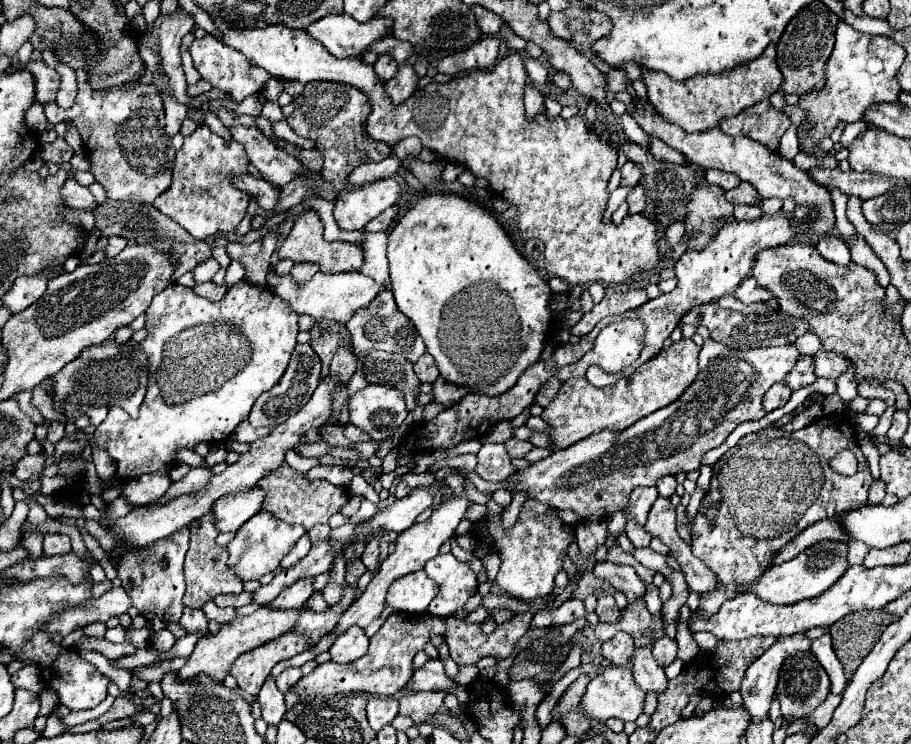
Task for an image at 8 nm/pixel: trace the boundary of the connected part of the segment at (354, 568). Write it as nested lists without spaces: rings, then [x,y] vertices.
[[[361,559],[353,560],[347,565],[346,569],[346,581],[348,584],[353,585],[357,589],[357,597],[363,592],[358,588],[357,582],[359,578],[366,572],[367,568],[361,561]]]

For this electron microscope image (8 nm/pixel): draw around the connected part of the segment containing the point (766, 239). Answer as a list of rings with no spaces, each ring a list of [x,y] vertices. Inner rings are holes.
[[[781,211],[781,213],[771,215],[771,217],[761,215],[757,221],[751,221],[751,223],[733,221],[729,225],[723,225],[721,231],[717,233],[717,237],[703,251],[687,251],[687,253],[683,253],[681,259],[675,263],[677,287],[671,293],[663,293],[663,295],[643,303],[641,307],[619,316],[619,318],[641,319],[647,325],[645,347],[643,347],[641,357],[637,359],[637,363],[625,368],[621,374],[607,374],[597,365],[592,365],[586,372],[588,381],[592,385],[601,388],[614,384],[618,379],[633,373],[639,366],[649,361],[651,357],[655,357],[661,351],[663,341],[671,335],[671,331],[679,325],[681,317],[687,311],[691,311],[697,305],[715,301],[715,299],[731,293],[747,277],[747,273],[751,271],[757,253],[761,253],[763,249],[769,249],[769,247],[785,245],[789,239],[793,239],[793,227],[791,227],[791,221]]]

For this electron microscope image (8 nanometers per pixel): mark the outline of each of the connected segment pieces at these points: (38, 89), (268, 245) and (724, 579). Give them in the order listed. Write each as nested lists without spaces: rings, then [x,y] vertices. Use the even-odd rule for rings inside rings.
[[[31,61],[27,63],[27,71],[35,79],[35,97],[43,105],[47,101],[55,101],[59,89],[59,73],[51,69],[45,61]]]
[[[269,232],[261,241],[255,241],[251,245],[239,245],[239,243],[229,243],[227,251],[231,259],[239,259],[245,269],[247,269],[247,279],[253,285],[267,285],[265,275],[271,265],[271,255],[277,247],[277,232]]]
[[[833,415],[831,419],[825,419],[823,423],[817,423],[817,421],[815,421],[815,423],[807,425],[807,427],[803,427],[803,429],[799,429],[799,431],[791,431],[791,433],[789,433],[789,431],[783,431],[783,429],[767,427],[767,429],[761,429],[761,431],[757,431],[757,433],[745,435],[733,449],[729,449],[729,451],[713,465],[713,477],[711,477],[709,493],[703,497],[703,501],[701,501],[701,505],[699,505],[699,511],[697,511],[695,519],[693,519],[691,551],[693,551],[693,555],[695,555],[697,559],[701,559],[701,561],[715,573],[715,577],[717,577],[717,587],[715,587],[713,591],[701,595],[699,611],[701,611],[707,619],[709,619],[711,615],[715,615],[717,609],[719,609],[727,599],[733,599],[733,597],[739,593],[737,589],[739,589],[741,585],[753,585],[753,583],[769,569],[769,563],[773,561],[773,557],[777,555],[777,551],[781,551],[781,549],[789,543],[789,539],[797,537],[797,535],[799,535],[803,529],[807,529],[811,523],[817,523],[817,521],[821,521],[821,519],[833,517],[833,515],[837,515],[837,513],[841,513],[841,511],[849,511],[849,509],[859,509],[859,507],[863,507],[863,505],[867,503],[867,491],[869,491],[869,485],[871,485],[871,483],[873,483],[873,477],[871,477],[871,473],[869,473],[869,465],[867,465],[867,461],[865,461],[865,457],[863,457],[863,453],[861,453],[857,441],[855,441],[855,431],[853,431],[853,427],[851,427],[847,415]],[[843,449],[851,449],[851,451],[857,455],[857,459],[859,459],[859,471],[857,471],[853,477],[839,475],[839,473],[833,471],[831,465],[829,465],[829,461],[831,461],[839,451],[843,451]]]

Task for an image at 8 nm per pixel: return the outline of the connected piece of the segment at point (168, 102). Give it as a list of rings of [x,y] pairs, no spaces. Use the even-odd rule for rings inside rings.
[[[165,97],[163,107],[165,107],[165,121],[167,121],[165,123],[165,133],[169,137],[173,137],[173,135],[179,133],[181,123],[187,117],[187,107],[181,105],[181,103],[177,103],[173,97]]]

